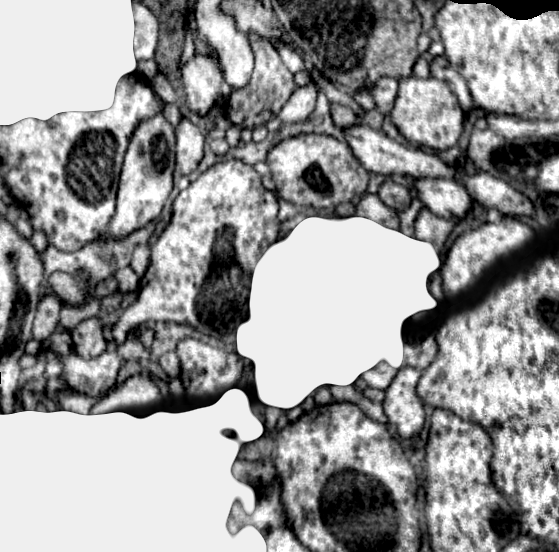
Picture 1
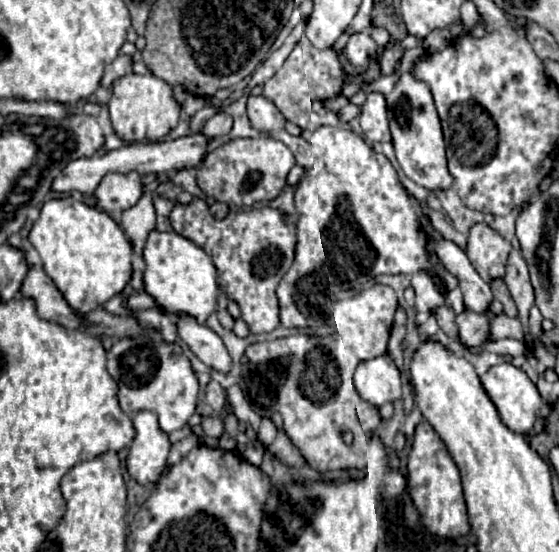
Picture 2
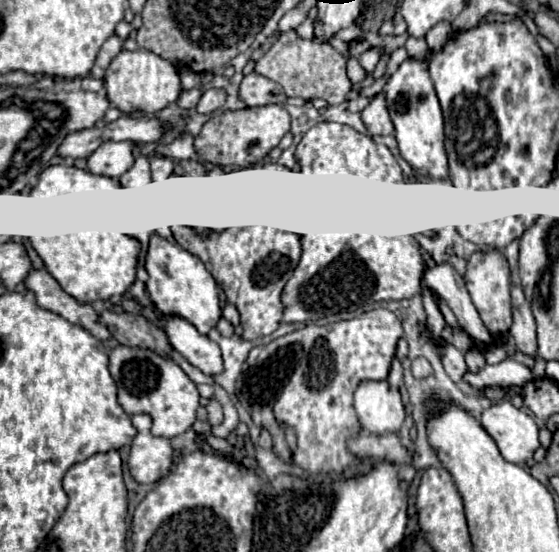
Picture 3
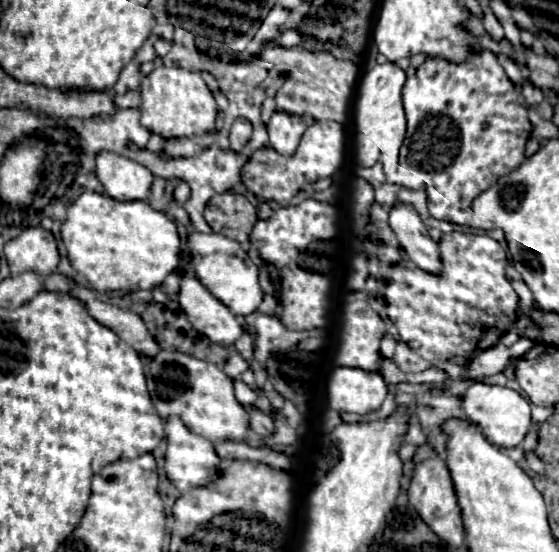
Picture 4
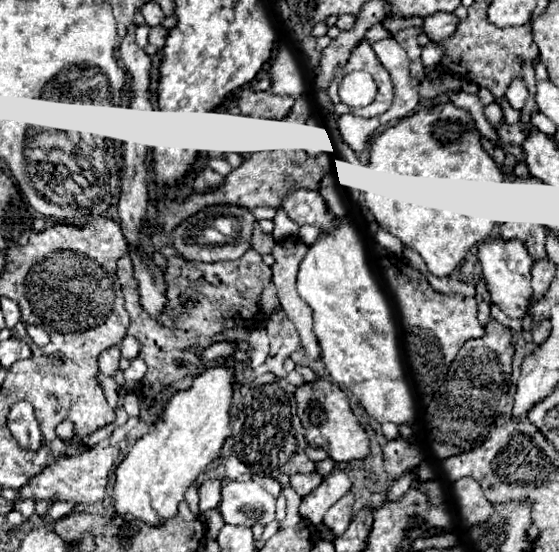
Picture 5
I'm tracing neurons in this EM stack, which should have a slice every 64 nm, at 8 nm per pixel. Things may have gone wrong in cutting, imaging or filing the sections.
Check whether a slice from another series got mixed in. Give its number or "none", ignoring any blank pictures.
5

